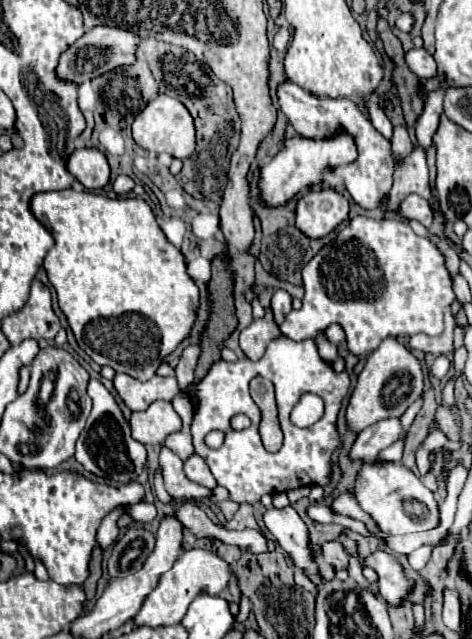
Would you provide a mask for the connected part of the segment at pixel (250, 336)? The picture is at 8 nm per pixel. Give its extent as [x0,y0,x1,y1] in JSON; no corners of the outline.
[239,308,281,360]

